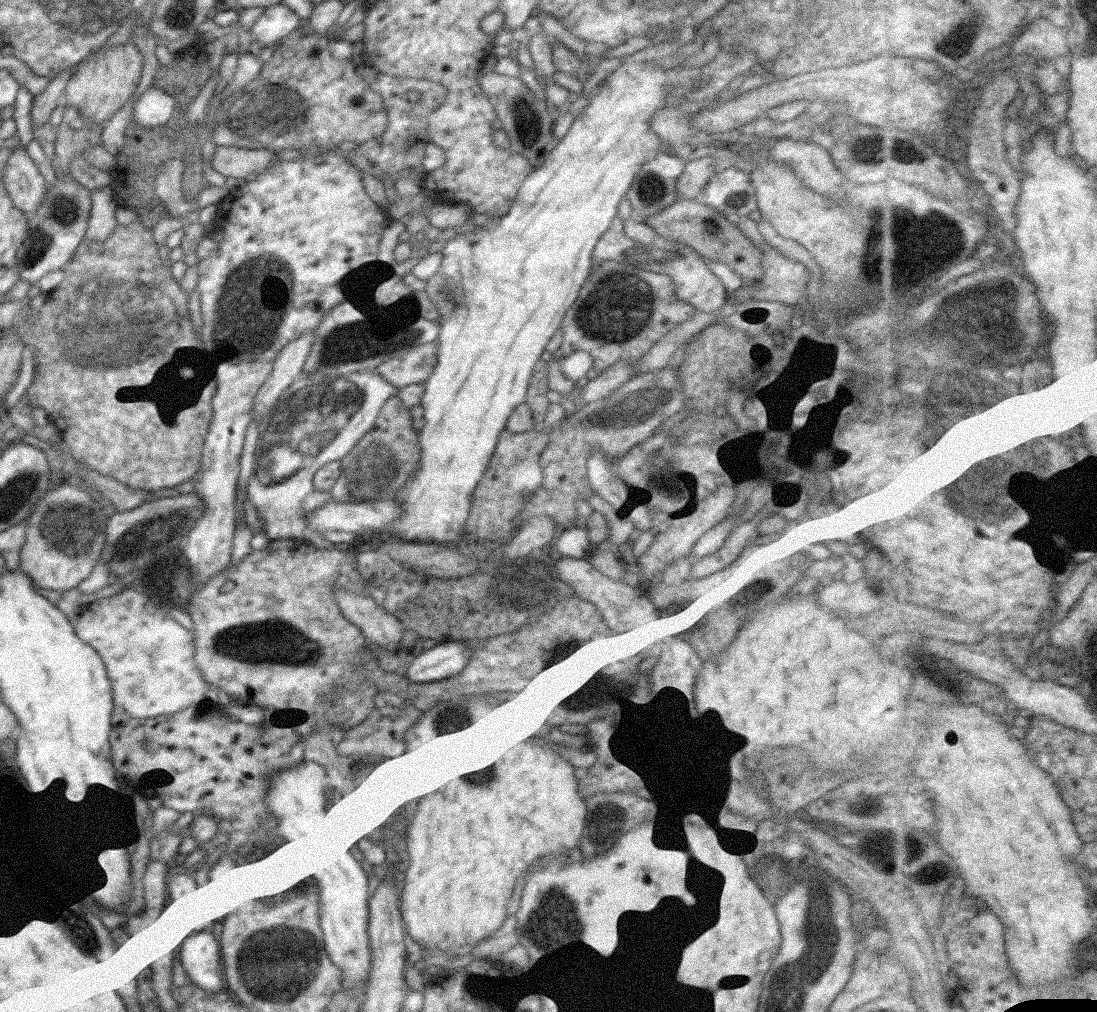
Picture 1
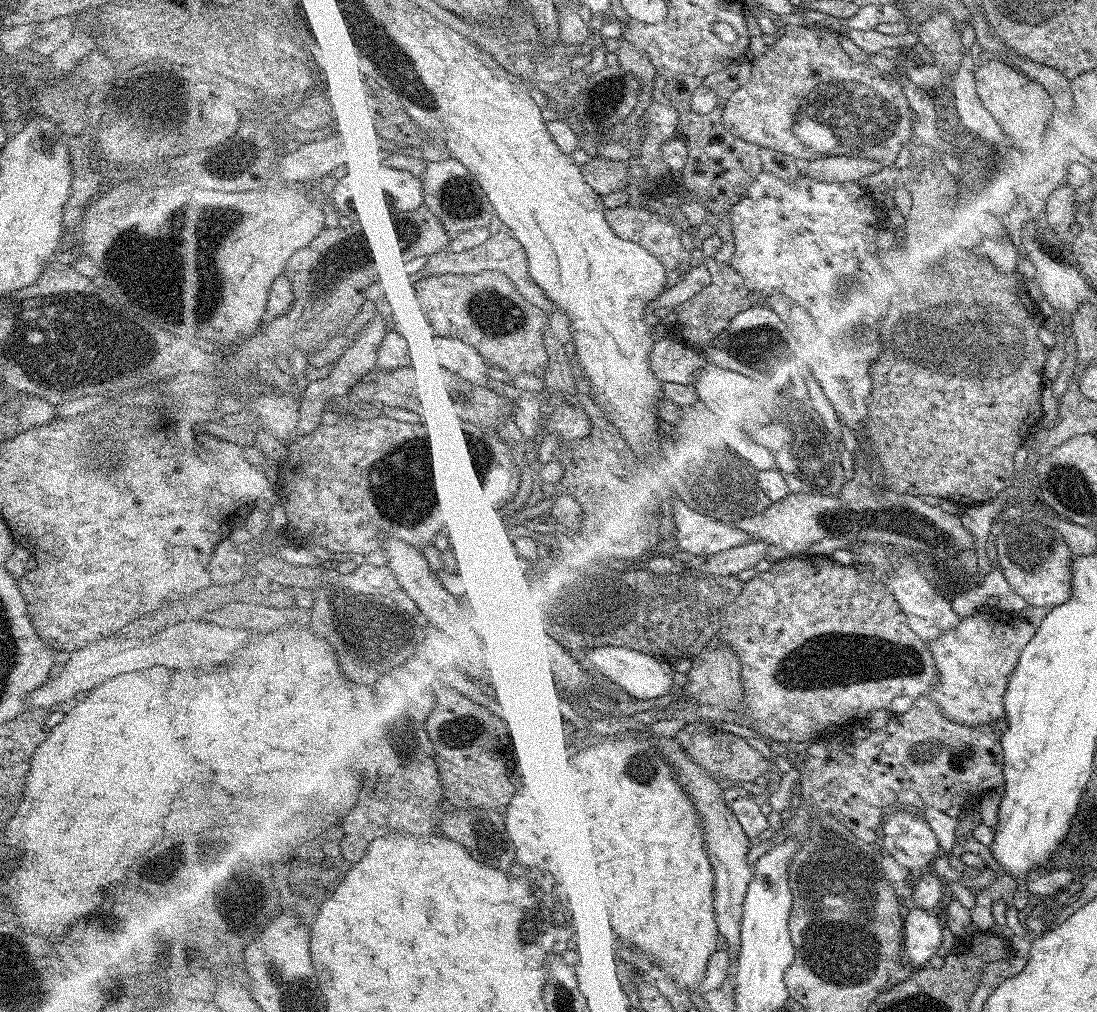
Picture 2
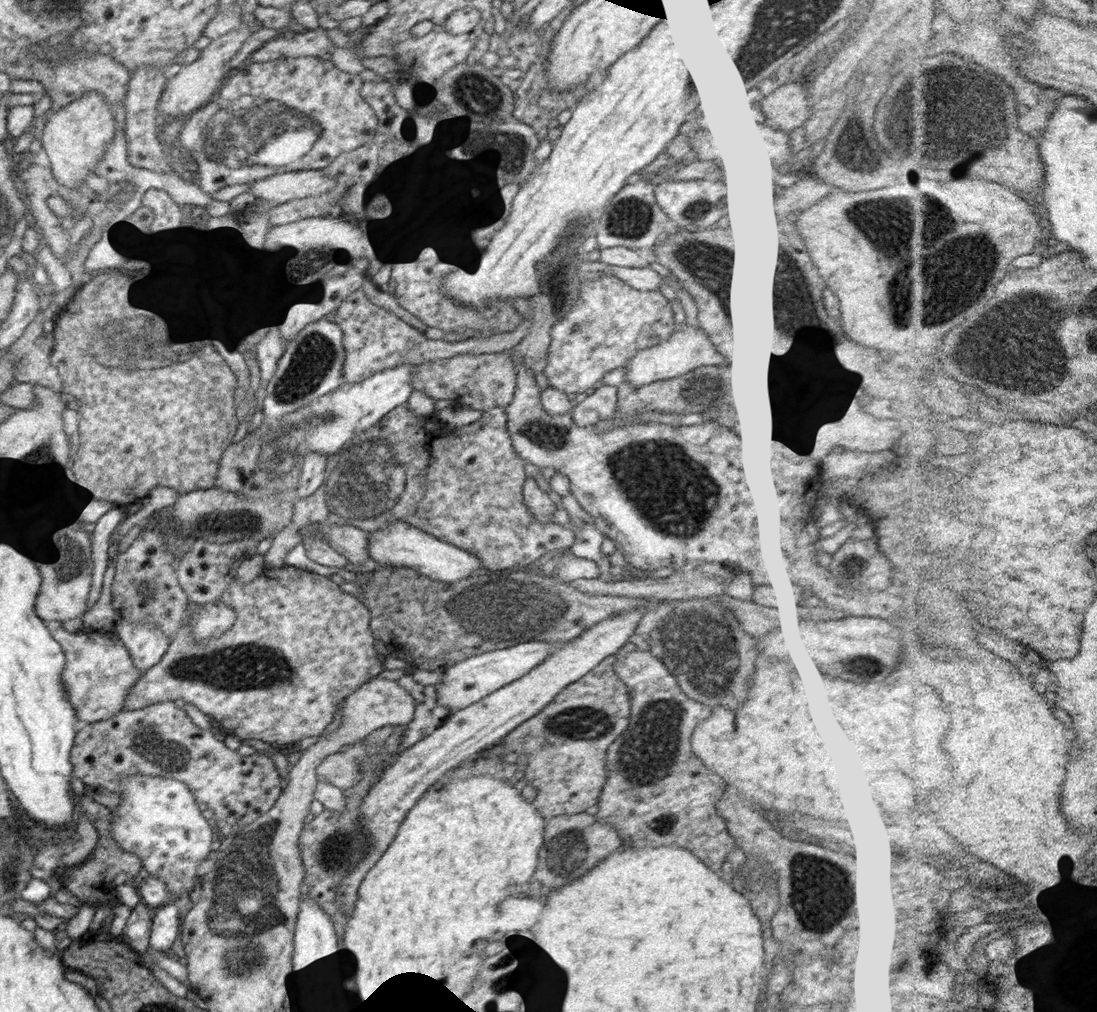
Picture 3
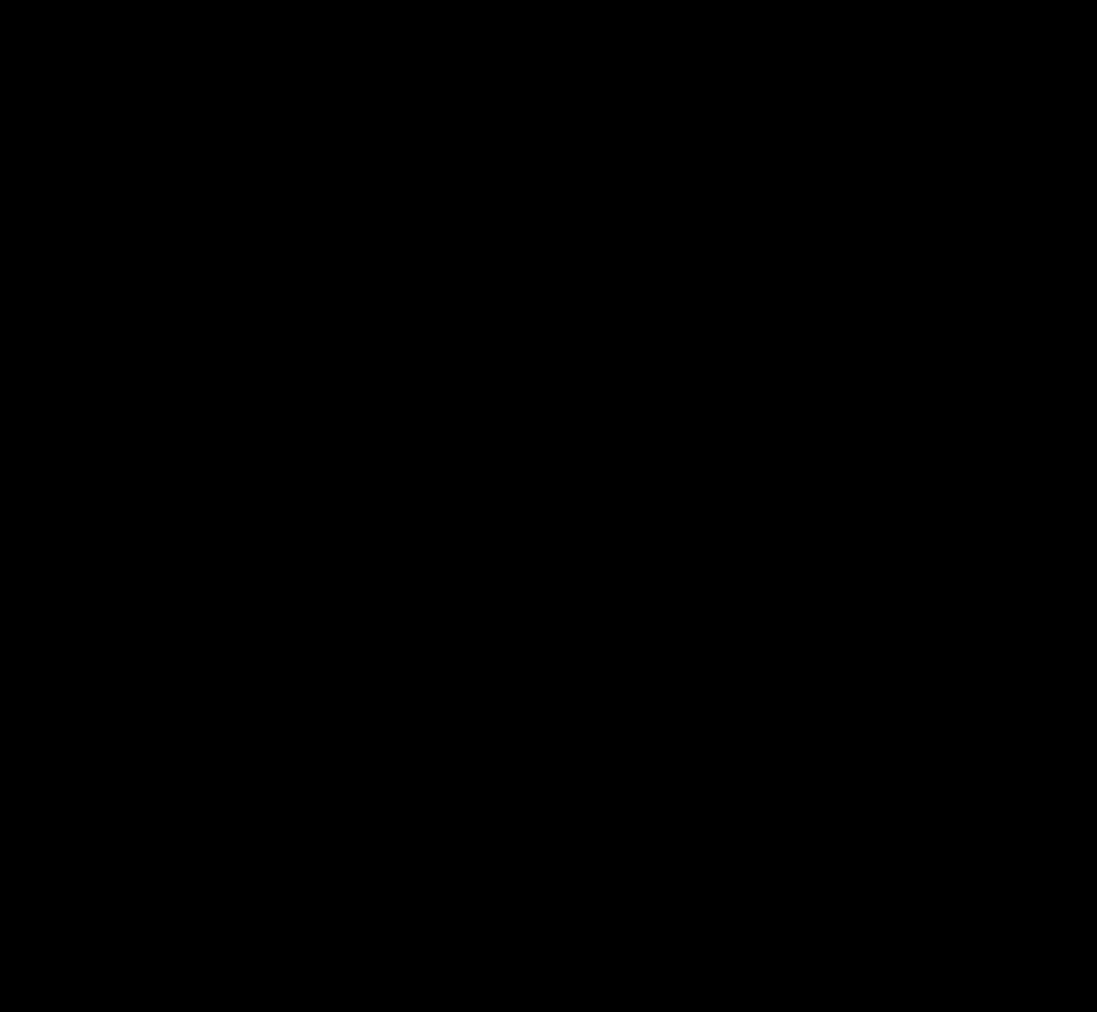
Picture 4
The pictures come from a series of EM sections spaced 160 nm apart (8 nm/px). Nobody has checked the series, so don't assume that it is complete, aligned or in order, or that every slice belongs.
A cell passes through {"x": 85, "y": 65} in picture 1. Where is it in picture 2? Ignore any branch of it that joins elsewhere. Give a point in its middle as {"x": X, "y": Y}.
{"x": 1020, "y": 106}

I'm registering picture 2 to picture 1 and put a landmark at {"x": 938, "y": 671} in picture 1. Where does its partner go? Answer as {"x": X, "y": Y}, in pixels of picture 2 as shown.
{"x": 152, "y": 662}

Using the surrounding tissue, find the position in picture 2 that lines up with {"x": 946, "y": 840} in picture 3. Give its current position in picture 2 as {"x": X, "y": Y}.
{"x": 158, "y": 845}

